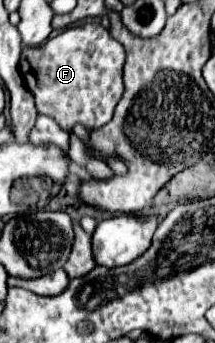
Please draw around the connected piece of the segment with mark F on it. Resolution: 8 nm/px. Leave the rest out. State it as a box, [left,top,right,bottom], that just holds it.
[20,24,124,130]

